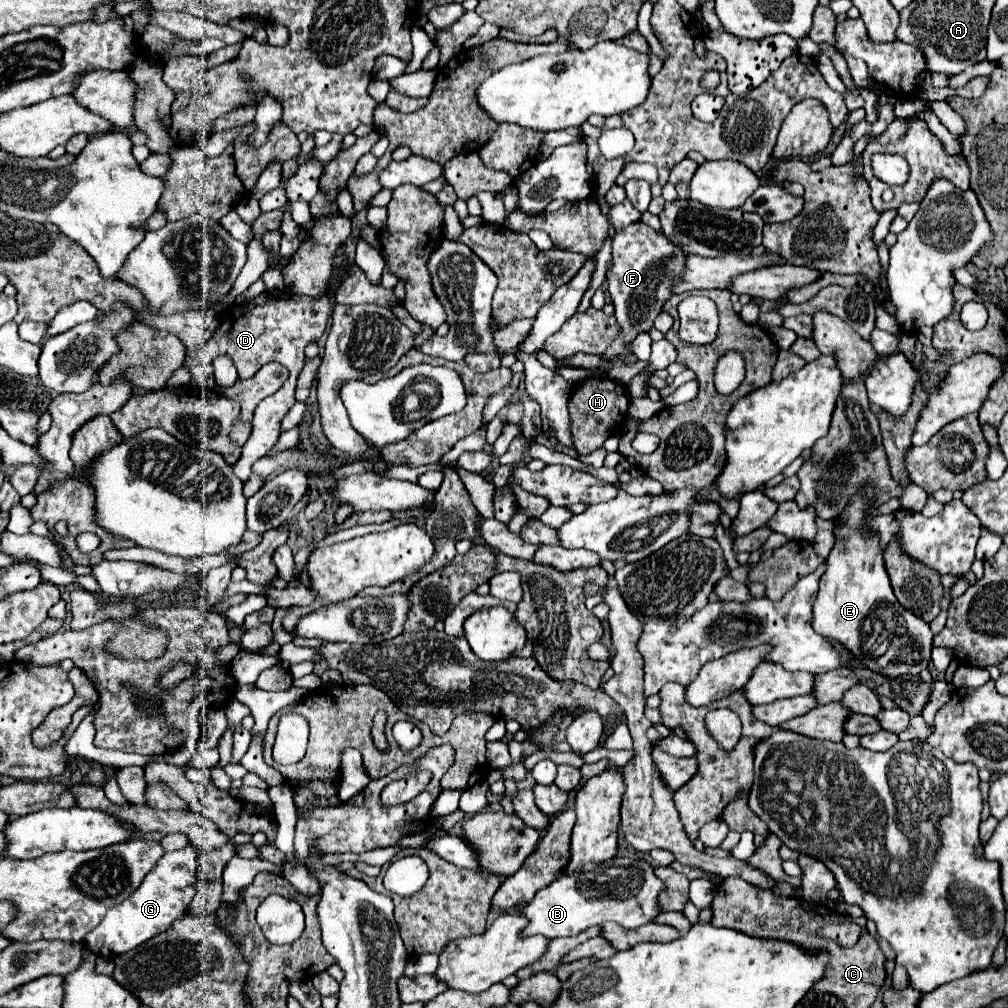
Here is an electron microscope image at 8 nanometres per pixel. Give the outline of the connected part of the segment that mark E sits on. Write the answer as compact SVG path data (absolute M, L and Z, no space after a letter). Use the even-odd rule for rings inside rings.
M857 496L857 500L853 500L853 504L849 504L849 508L839 516L839 520L843 520L845 524L833 530L837 544L825 560L827 570L821 576L821 588L813 604L813 630L829 640L841 642L857 660L863 662L865 668L873 672L879 672L889 678L903 676L903 674L919 674L923 668L929 666L931 648L933 648L933 632L923 618L907 612L897 602L889 584L889 576L883 566L883 552L877 552L877 548L873 548L873 536L865 538L861 536L861 532L857 532L857 536L849 536L849 528L861 524L867 518L865 514L867 508L871 506L865 504L861 496ZM845 536L849 536L849 540L845 540ZM841 540L845 540L845 552L841 552ZM889 626L899 626L905 630L905 636L913 638L913 642L923 652L923 658L919 664L895 664L895 668L879 666L879 662L873 658L873 650L883 640L883 634L893 632L893 628Z

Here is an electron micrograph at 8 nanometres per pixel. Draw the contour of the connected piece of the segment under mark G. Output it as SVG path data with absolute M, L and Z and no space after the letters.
M185 846L175 852L167 852L157 866L145 876L141 886L121 904L113 906L105 918L93 928L83 940L85 946L97 956L125 954L135 946L147 942L149 938L165 932L173 920L177 920L177 912L185 912L195 894L193 882L197 872L197 850L193 846Z

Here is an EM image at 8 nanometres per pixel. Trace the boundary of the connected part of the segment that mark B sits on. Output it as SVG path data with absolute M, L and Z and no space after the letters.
M617 856L601 864L589 864L581 872L561 876L553 884L541 888L535 898L519 910L519 914L529 920L521 936L541 934L549 940L575 936L577 932L607 920L617 922L623 928L639 928L659 914L657 894L661 890L661 880L655 876L653 866L645 860Z

